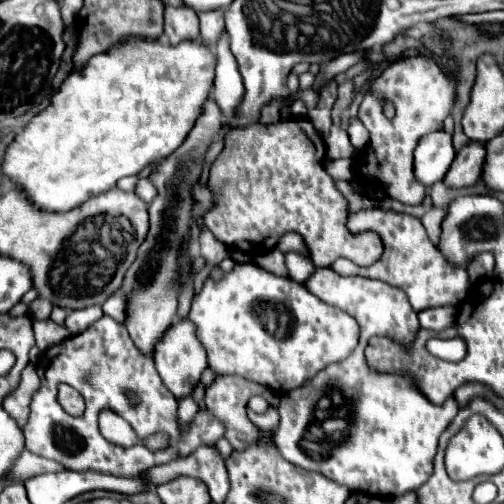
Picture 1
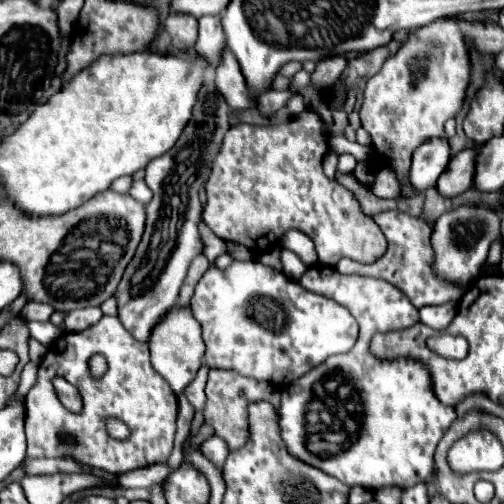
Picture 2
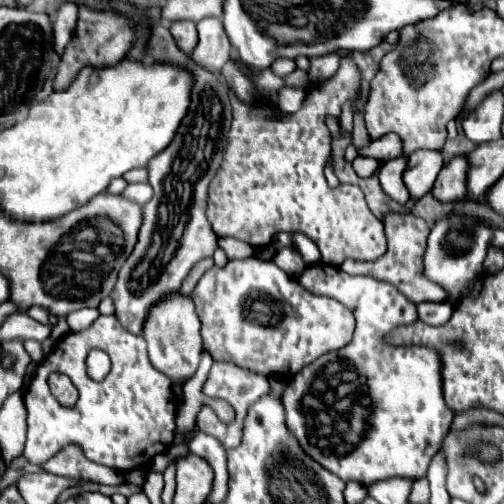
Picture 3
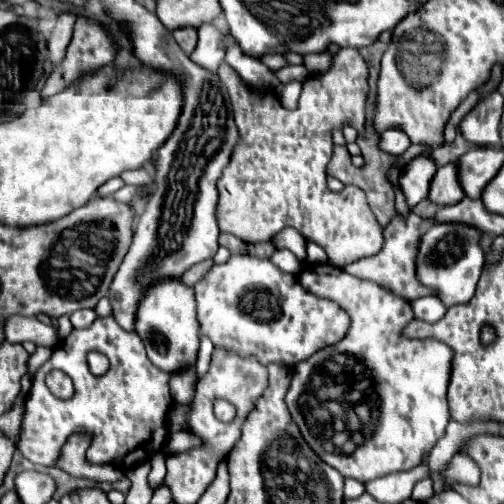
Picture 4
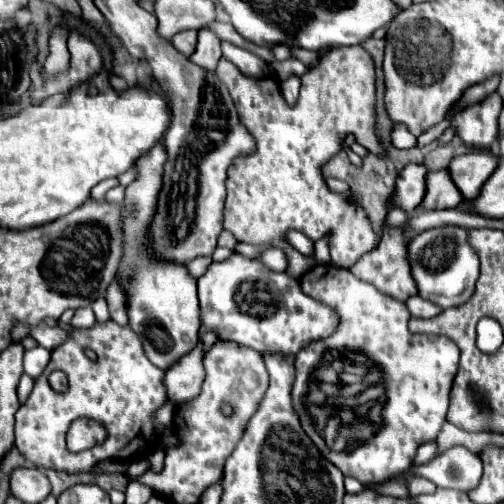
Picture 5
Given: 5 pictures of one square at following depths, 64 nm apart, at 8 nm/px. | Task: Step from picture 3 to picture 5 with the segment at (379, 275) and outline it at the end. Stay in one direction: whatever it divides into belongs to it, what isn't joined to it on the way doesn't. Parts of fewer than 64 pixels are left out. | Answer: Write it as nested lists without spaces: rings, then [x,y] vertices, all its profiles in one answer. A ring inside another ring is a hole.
[[[390,228],[390,230],[384,230],[382,232],[382,238],[380,238],[380,244],[374,248],[374,252],[368,252],[364,254],[352,268],[350,272],[358,278],[358,280],[364,280],[372,286],[376,286],[380,292],[404,302],[408,300],[410,296],[414,296],[418,290],[416,290],[416,282],[410,274],[410,266],[408,266],[408,260],[406,260],[406,250],[408,250],[408,240],[410,236],[404,234],[400,228]]]

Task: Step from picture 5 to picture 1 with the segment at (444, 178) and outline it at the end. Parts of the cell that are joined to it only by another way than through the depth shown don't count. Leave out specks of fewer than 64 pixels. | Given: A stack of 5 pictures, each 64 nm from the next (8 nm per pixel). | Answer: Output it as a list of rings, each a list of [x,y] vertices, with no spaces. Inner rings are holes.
[[[470,142],[466,144],[454,158],[450,170],[444,176],[444,186],[448,188],[468,188],[480,180],[482,164],[484,164],[484,144]]]

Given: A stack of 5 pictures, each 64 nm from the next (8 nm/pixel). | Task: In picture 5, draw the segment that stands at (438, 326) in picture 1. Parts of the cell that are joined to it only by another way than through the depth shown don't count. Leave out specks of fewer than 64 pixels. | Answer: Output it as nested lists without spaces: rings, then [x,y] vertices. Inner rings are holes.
[[[412,296],[406,306],[410,308],[410,314],[412,316],[418,316],[418,318],[430,318],[430,316],[436,316],[440,312],[440,308],[436,308],[434,304],[422,300],[420,296]]]

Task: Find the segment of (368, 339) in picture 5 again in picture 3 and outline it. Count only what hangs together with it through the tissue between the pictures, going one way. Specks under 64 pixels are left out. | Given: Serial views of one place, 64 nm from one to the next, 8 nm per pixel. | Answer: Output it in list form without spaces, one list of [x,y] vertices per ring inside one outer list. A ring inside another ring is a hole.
[[[312,264],[298,280],[308,292],[334,298],[350,308],[356,318],[356,330],[350,344],[338,352],[320,356],[290,378],[282,396],[286,426],[290,426],[290,432],[298,438],[308,456],[340,476],[344,482],[354,480],[368,486],[376,480],[386,480],[392,476],[406,476],[414,480],[424,478],[430,458],[450,432],[450,422],[454,418],[454,412],[446,406],[442,394],[442,356],[438,350],[428,346],[392,348],[384,342],[384,336],[388,336],[392,328],[416,320],[416,304],[412,304],[388,282],[372,280],[368,276],[350,276],[330,264]]]

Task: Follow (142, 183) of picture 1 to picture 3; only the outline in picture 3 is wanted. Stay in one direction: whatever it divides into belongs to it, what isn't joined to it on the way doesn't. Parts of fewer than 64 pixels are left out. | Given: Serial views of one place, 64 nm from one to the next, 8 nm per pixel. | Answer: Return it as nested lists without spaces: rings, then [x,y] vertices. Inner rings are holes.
[[[128,184],[126,190],[122,192],[122,196],[126,200],[138,202],[138,204],[146,204],[152,198],[152,186],[150,184]]]

